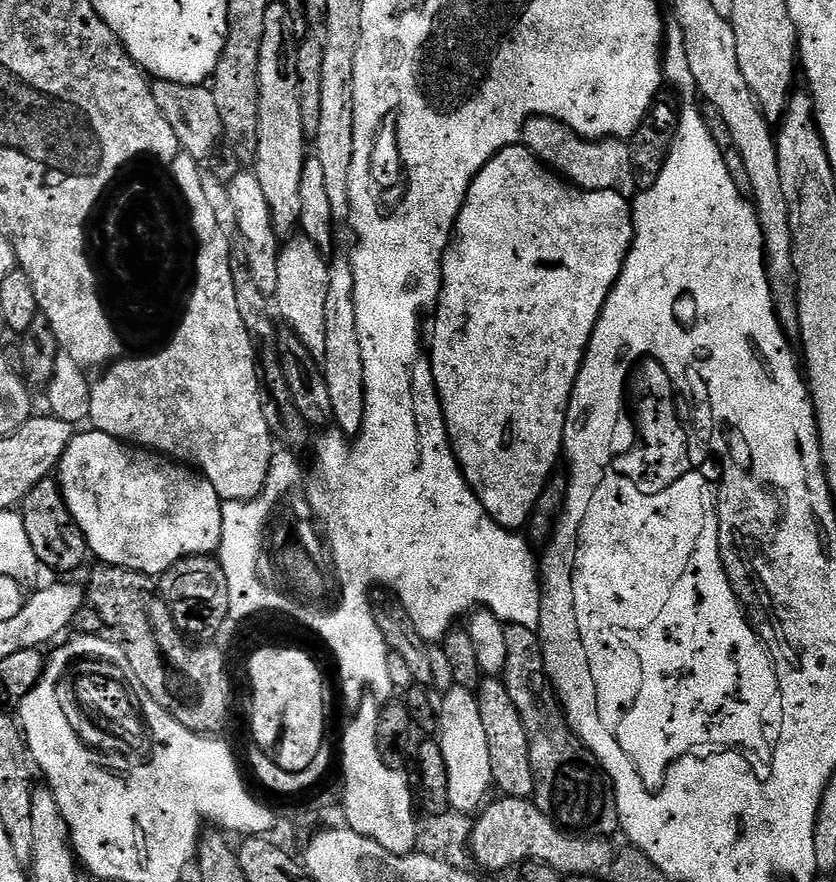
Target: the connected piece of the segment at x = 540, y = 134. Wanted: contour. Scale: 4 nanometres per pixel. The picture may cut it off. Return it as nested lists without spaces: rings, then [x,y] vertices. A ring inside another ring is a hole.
[[[532,116],[524,123],[522,144],[536,155],[541,164],[559,174],[569,184],[586,192],[610,190],[629,198],[637,195],[634,166],[631,164],[630,150],[625,141],[611,138],[585,140],[553,116]]]

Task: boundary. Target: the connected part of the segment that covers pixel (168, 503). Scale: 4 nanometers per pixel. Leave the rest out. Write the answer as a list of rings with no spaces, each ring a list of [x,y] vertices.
[[[87,430],[81,434],[73,435],[70,446],[66,446],[64,457],[60,459],[58,465],[58,483],[60,493],[64,496],[66,506],[70,510],[72,517],[78,522],[82,534],[88,543],[88,551],[101,564],[113,564],[119,568],[129,568],[135,572],[142,572],[149,578],[159,578],[166,570],[173,568],[178,561],[185,556],[206,556],[215,553],[222,542],[222,501],[220,496],[210,486],[210,482],[205,476],[200,475],[195,470],[189,470],[185,465],[151,450],[145,450],[139,446],[133,446],[122,440],[115,440],[110,434]]]

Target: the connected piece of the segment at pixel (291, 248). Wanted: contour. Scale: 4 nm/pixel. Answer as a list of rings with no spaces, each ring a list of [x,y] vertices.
[[[296,235],[280,249],[279,291],[284,292],[284,320],[288,323],[285,325],[307,343],[315,360],[323,361],[326,354],[326,290],[330,290],[329,261],[308,236]]]

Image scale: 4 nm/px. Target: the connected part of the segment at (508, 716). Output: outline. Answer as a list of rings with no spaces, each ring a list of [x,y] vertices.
[[[481,679],[480,687],[475,689],[478,702],[478,714],[482,714],[482,726],[486,730],[486,742],[490,749],[490,774],[492,783],[505,796],[531,797],[534,793],[534,774],[530,770],[530,746],[526,742],[526,726],[522,726],[522,718],[518,718],[518,710],[510,698],[510,690],[506,690],[503,679]]]

